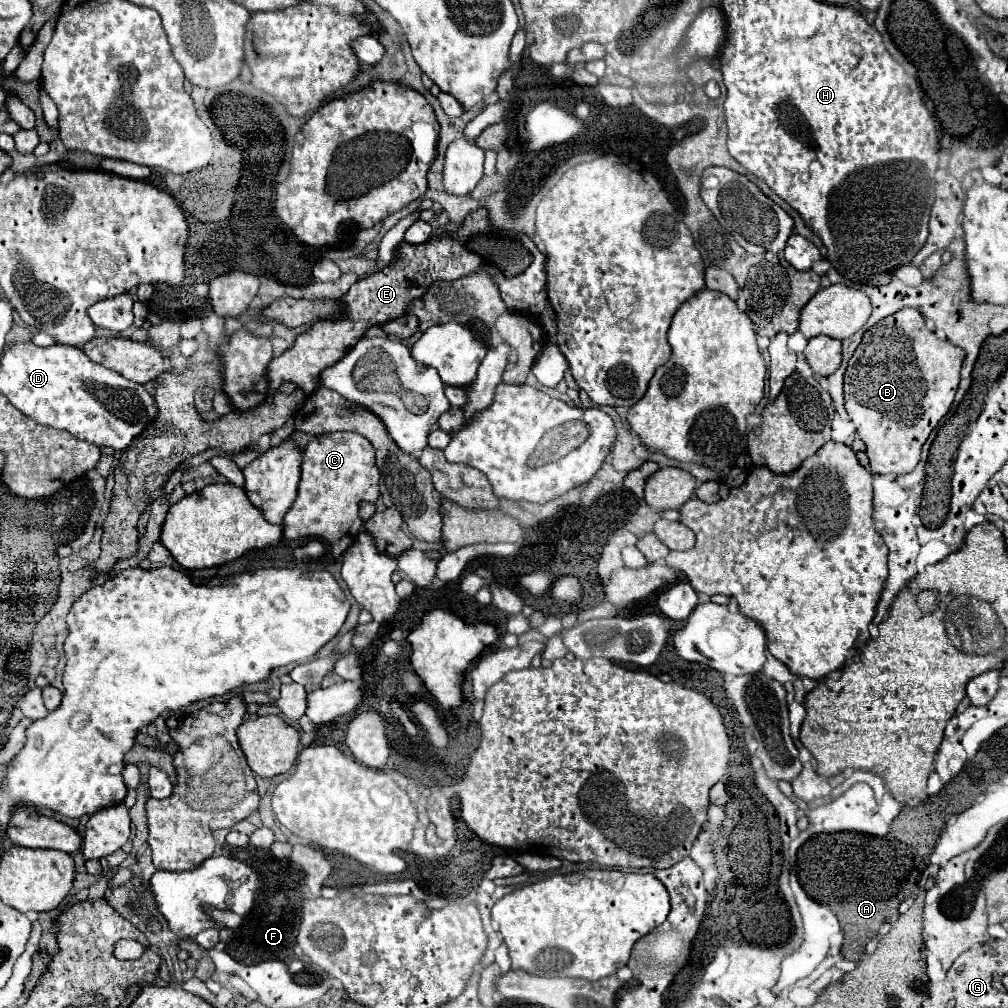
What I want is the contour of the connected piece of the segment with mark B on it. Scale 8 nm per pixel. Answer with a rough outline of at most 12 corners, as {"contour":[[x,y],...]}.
{"contour":[[916,308],[868,328],[844,406],[874,474],[908,474],[964,350]]}

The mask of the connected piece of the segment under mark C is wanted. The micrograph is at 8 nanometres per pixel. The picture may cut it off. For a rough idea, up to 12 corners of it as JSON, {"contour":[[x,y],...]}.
{"contour":[[356,432],[304,448],[284,538],[314,536],[340,558],[380,472]]}

